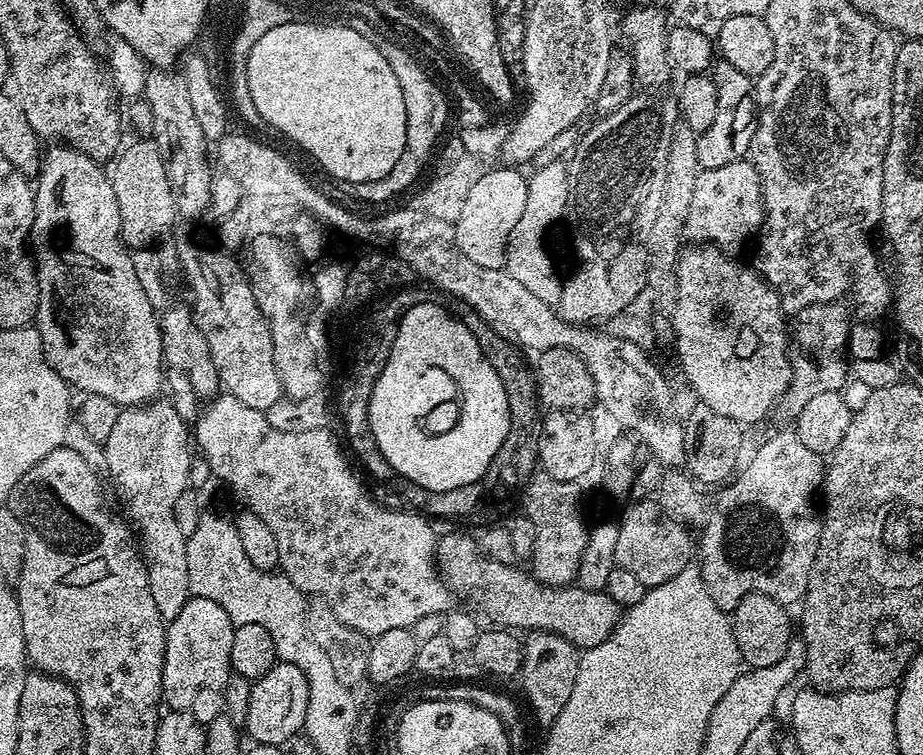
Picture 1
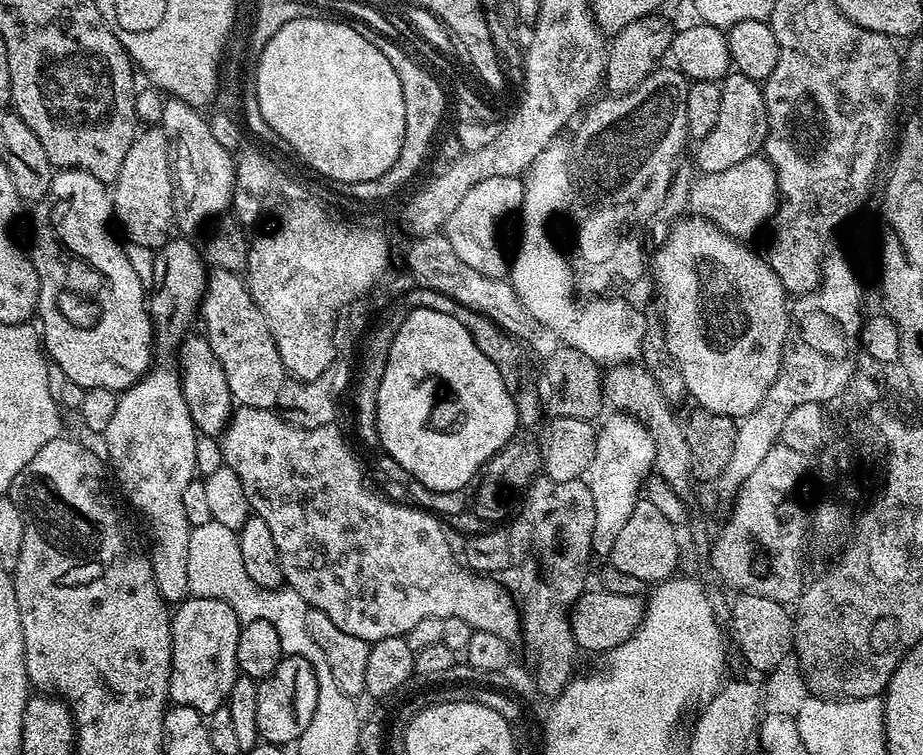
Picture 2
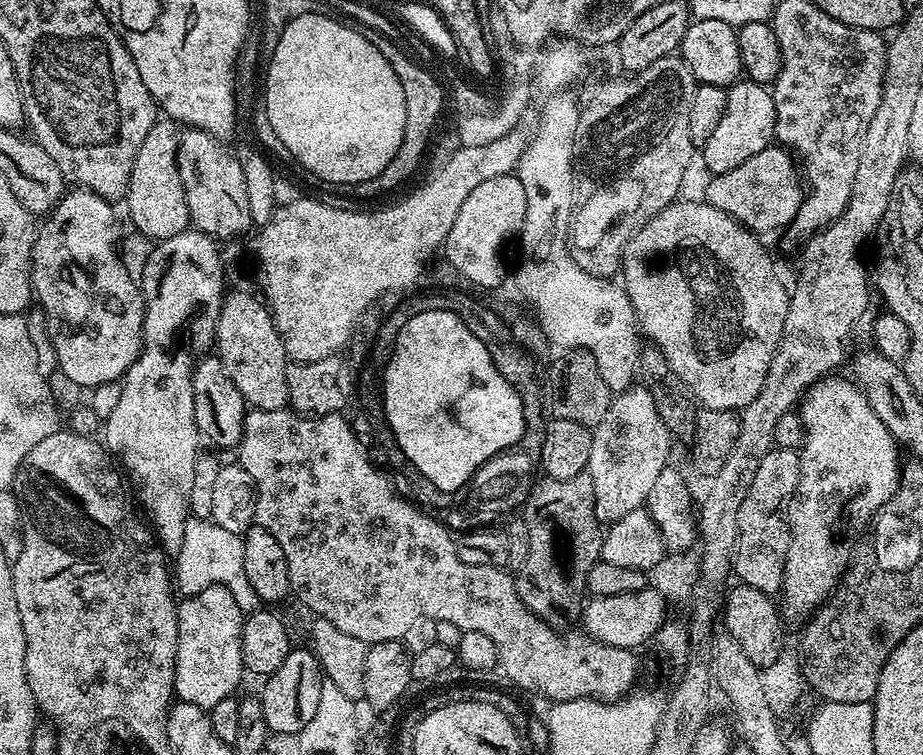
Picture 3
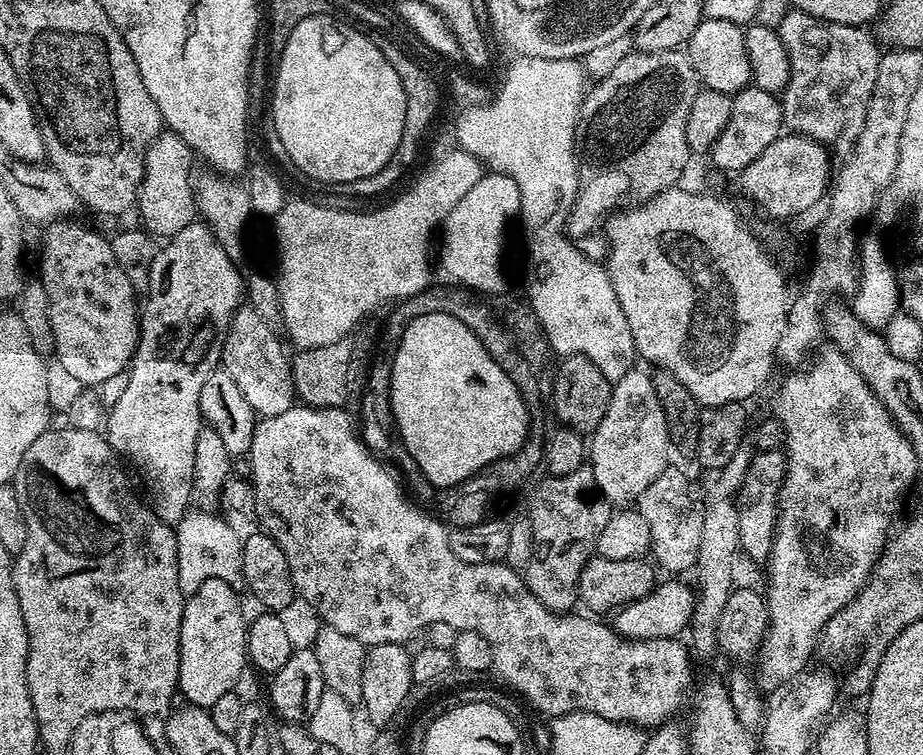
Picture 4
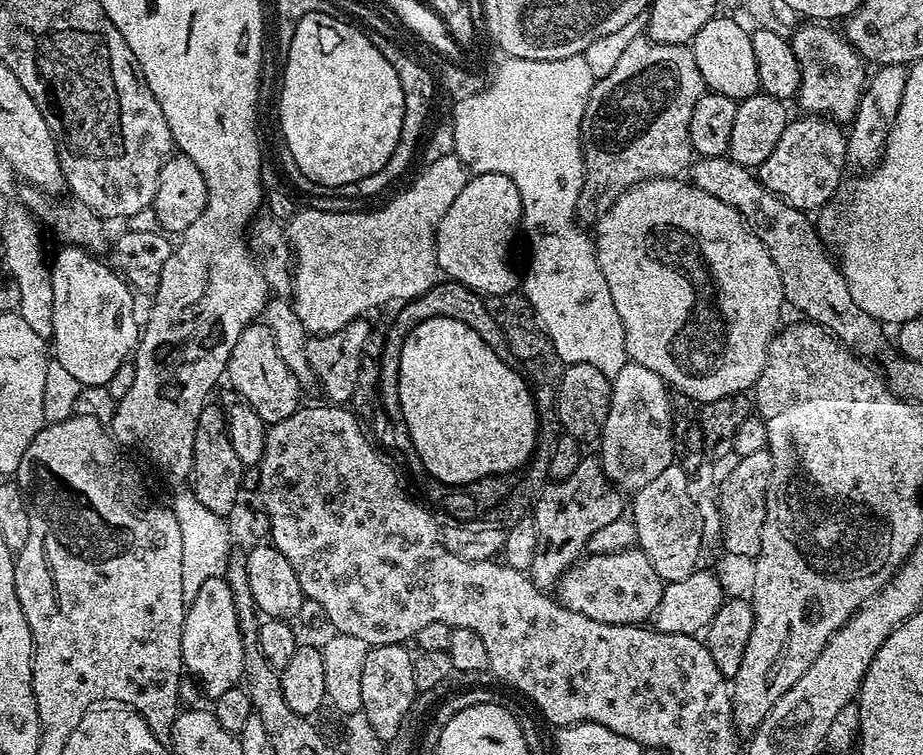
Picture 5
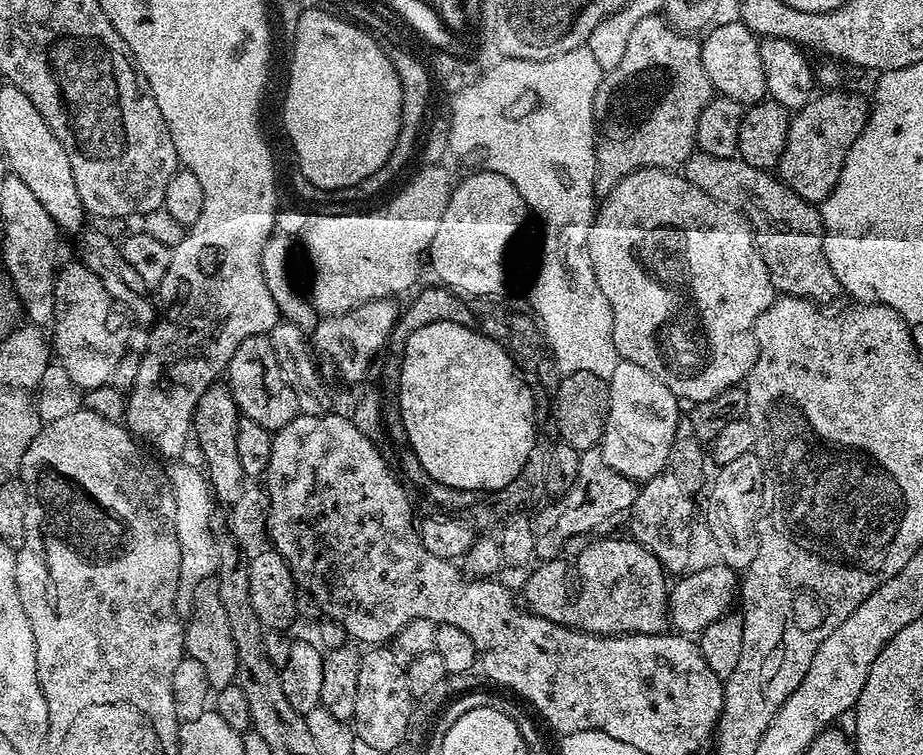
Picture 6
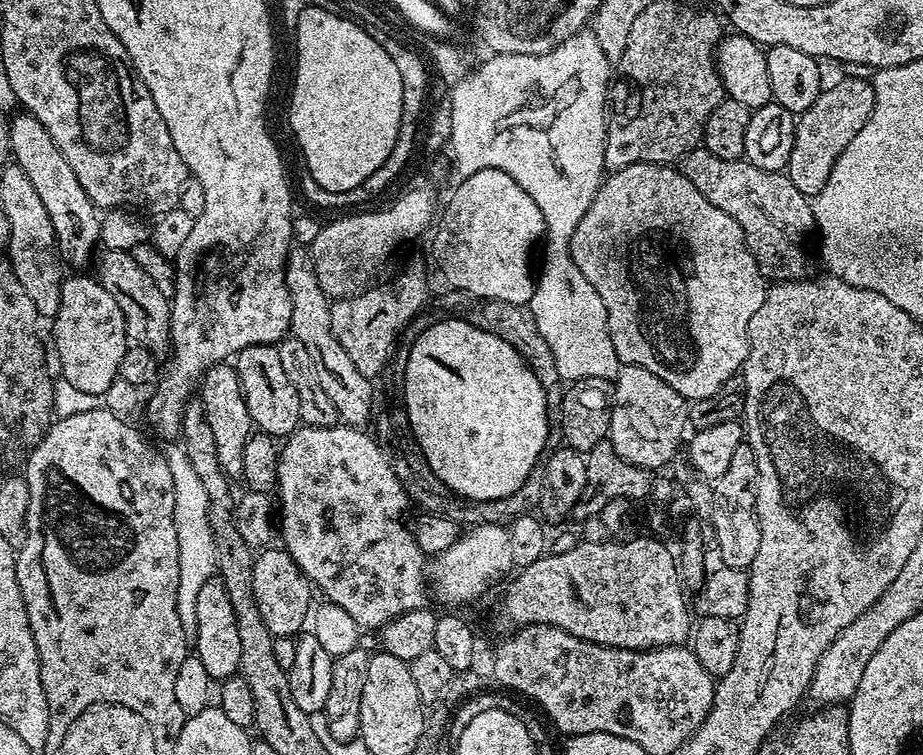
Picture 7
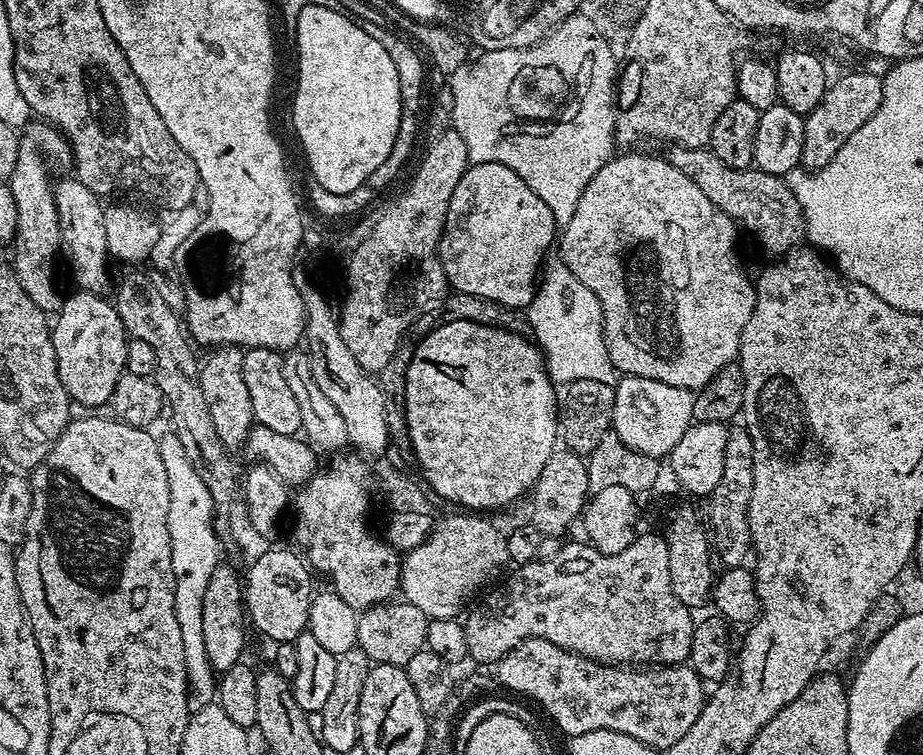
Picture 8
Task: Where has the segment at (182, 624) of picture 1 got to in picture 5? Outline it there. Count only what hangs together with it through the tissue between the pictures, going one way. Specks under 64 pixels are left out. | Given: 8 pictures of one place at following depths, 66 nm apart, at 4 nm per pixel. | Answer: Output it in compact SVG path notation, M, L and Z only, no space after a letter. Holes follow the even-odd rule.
M223 576L206 578L198 586L198 594L187 601L182 626L182 659L187 675L196 676L200 688L209 698L226 694L237 687L244 675L244 647L238 630L238 616L233 595Z

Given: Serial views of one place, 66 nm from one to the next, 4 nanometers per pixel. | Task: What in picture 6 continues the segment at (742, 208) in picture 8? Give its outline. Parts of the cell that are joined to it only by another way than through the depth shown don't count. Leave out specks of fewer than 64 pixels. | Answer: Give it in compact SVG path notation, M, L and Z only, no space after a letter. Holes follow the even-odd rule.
M699 150L693 152L689 160L684 161L682 174L691 184L698 186L698 190L702 190L720 204L741 212L748 219L752 234L756 238L756 249L762 254L762 262L766 262L768 273L772 275L772 285L777 293L811 300L821 306L828 306L831 300L842 296L838 278L834 270L830 270L830 262L826 262L824 220L820 217L819 207L806 202L797 192L787 188L779 175L758 166L750 166L736 156L714 158L714 154L706 154Z

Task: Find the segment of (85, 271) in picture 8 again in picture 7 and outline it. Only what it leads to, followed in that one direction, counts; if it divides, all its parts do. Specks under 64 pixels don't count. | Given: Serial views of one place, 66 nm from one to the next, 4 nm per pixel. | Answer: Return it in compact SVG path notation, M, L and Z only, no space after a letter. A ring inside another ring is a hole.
M27 114L19 115L13 115L10 120L11 159L15 167L23 170L30 178L34 192L38 194L38 198L42 198L42 206L46 206L46 214L50 214L50 226L54 226L56 251L64 258L88 255L91 257L100 244L101 213L96 203L92 201L90 194L86 194L86 190L82 190L82 182L78 182L74 170L70 170L70 162L66 162L62 150L58 150L54 138L50 138L46 126L42 126L38 118Z

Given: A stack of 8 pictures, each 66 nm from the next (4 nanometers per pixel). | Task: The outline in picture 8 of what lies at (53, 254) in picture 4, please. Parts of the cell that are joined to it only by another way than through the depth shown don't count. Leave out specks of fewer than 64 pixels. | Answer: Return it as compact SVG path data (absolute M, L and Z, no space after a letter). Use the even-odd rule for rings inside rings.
M83 290L73 291L73 296L69 295L65 299L63 306L60 307L59 312L55 313L54 323L51 325L52 330L52 341L54 342L54 350L56 351L56 361L58 362L58 378L62 378L62 386L66 386L68 391L69 401L75 402L76 400L80 404L85 404L85 409L96 410L99 404L107 405L111 396L114 394L114 388L118 385L118 380L121 375L126 371L125 364L127 362L127 348L129 344L129 337L126 335L126 328L122 324L122 318L118 314L115 303L111 299L103 300L105 297L103 295L97 294L95 292L86 292Z

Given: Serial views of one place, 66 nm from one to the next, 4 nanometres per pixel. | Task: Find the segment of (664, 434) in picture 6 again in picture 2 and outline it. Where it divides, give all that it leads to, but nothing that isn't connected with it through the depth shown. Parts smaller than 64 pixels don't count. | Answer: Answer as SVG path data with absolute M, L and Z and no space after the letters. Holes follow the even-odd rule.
M617 411L596 433L594 462L590 462L586 473L590 494L594 494L594 538L592 551L597 557L608 558L614 540L621 533L622 526L635 511L635 504L641 495L640 487L655 469L654 438L648 428L627 412Z

